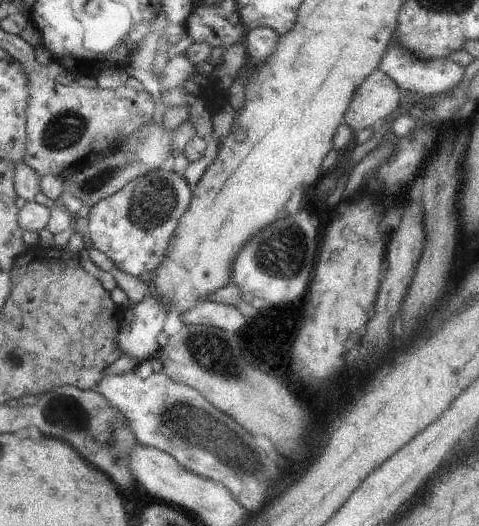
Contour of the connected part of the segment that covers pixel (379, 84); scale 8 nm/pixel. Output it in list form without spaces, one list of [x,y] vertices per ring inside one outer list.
[[[375,68],[355,88],[342,123],[354,132],[375,127],[397,108],[401,98],[402,91],[393,80]]]

